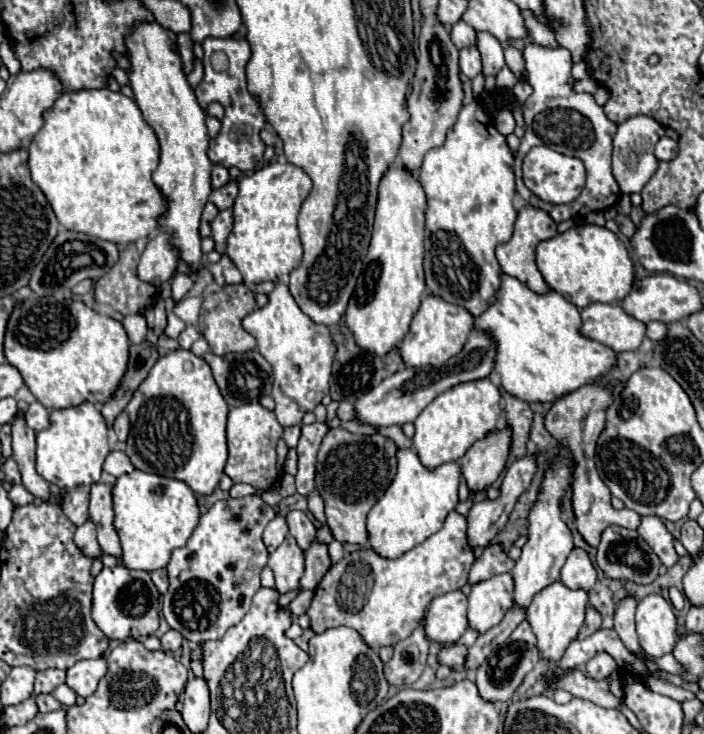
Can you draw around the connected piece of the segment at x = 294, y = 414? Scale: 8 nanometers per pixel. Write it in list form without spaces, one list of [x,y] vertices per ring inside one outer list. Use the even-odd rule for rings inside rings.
[[[279,280],[269,294],[269,302],[245,316],[243,328],[255,336],[261,356],[273,366],[273,398],[277,404],[275,416],[279,424],[301,424],[305,412],[313,412],[321,398],[329,392],[331,362],[335,356],[335,344],[331,340],[329,328],[309,320],[309,316],[303,314],[293,300],[287,284]]]

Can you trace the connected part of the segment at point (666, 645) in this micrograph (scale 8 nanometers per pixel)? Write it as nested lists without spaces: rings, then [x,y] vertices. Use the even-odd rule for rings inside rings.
[[[649,594],[637,604],[635,624],[639,644],[649,656],[663,656],[673,650],[677,642],[677,622],[671,602],[661,594]]]

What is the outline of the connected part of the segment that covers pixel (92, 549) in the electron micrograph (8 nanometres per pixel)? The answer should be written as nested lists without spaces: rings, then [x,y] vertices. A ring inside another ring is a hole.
[[[87,520],[85,524],[81,524],[77,528],[77,532],[75,532],[75,544],[89,558],[99,558],[101,556],[101,546],[97,542],[95,524],[91,520]]]

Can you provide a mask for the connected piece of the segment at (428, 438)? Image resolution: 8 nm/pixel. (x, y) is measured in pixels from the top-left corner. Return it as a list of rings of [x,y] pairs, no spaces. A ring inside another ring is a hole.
[[[489,378],[461,382],[443,392],[441,396],[437,396],[429,406],[423,408],[423,412],[413,422],[415,424],[413,450],[419,454],[419,460],[427,468],[461,460],[461,456],[471,448],[475,440],[481,440],[485,434],[497,428],[497,420],[501,414],[499,400],[501,400],[499,388]]]

